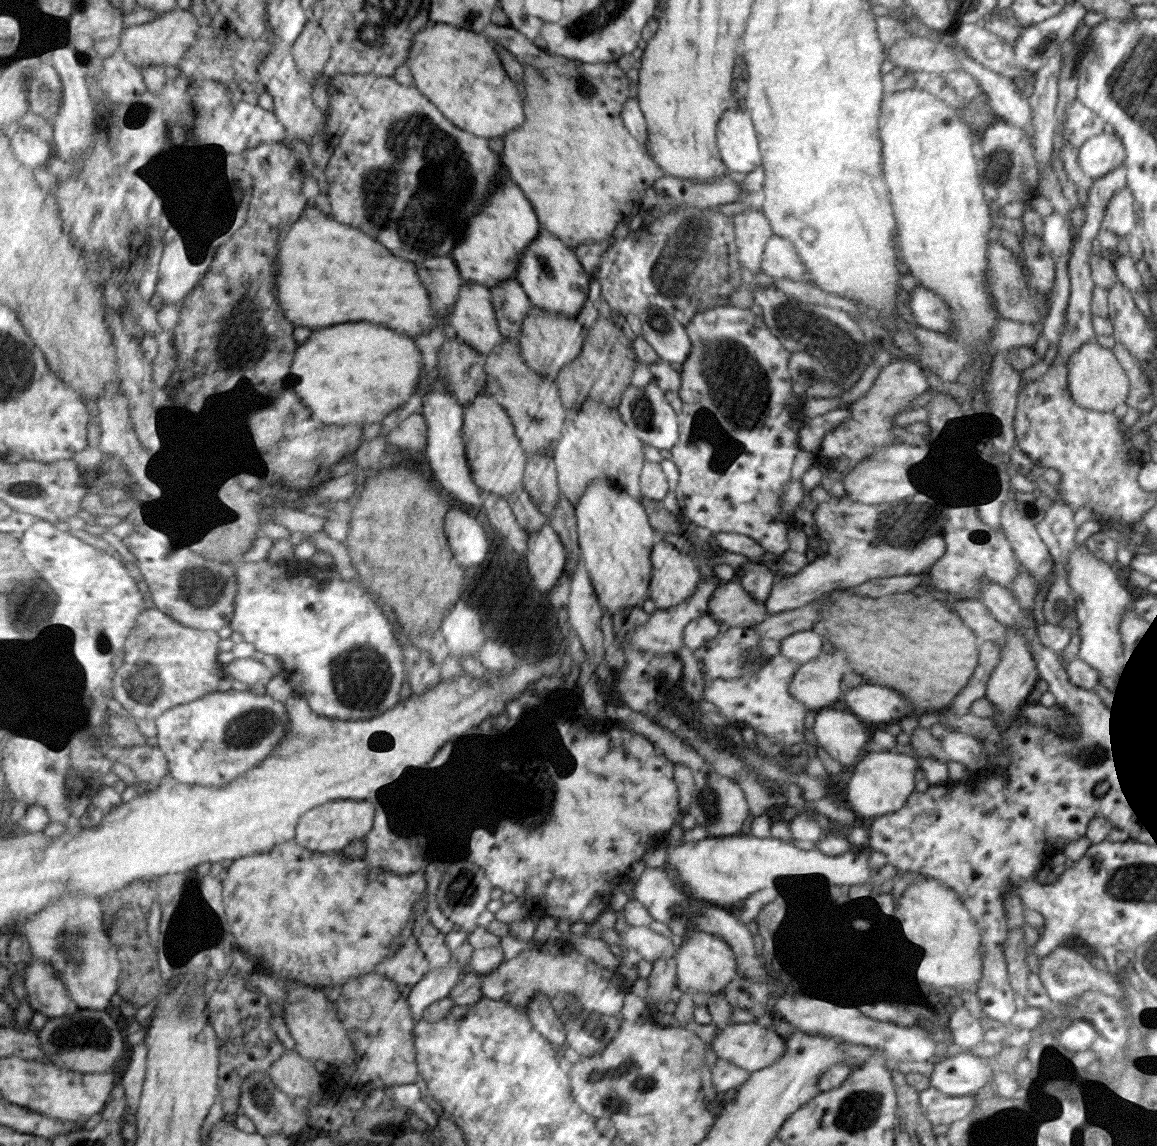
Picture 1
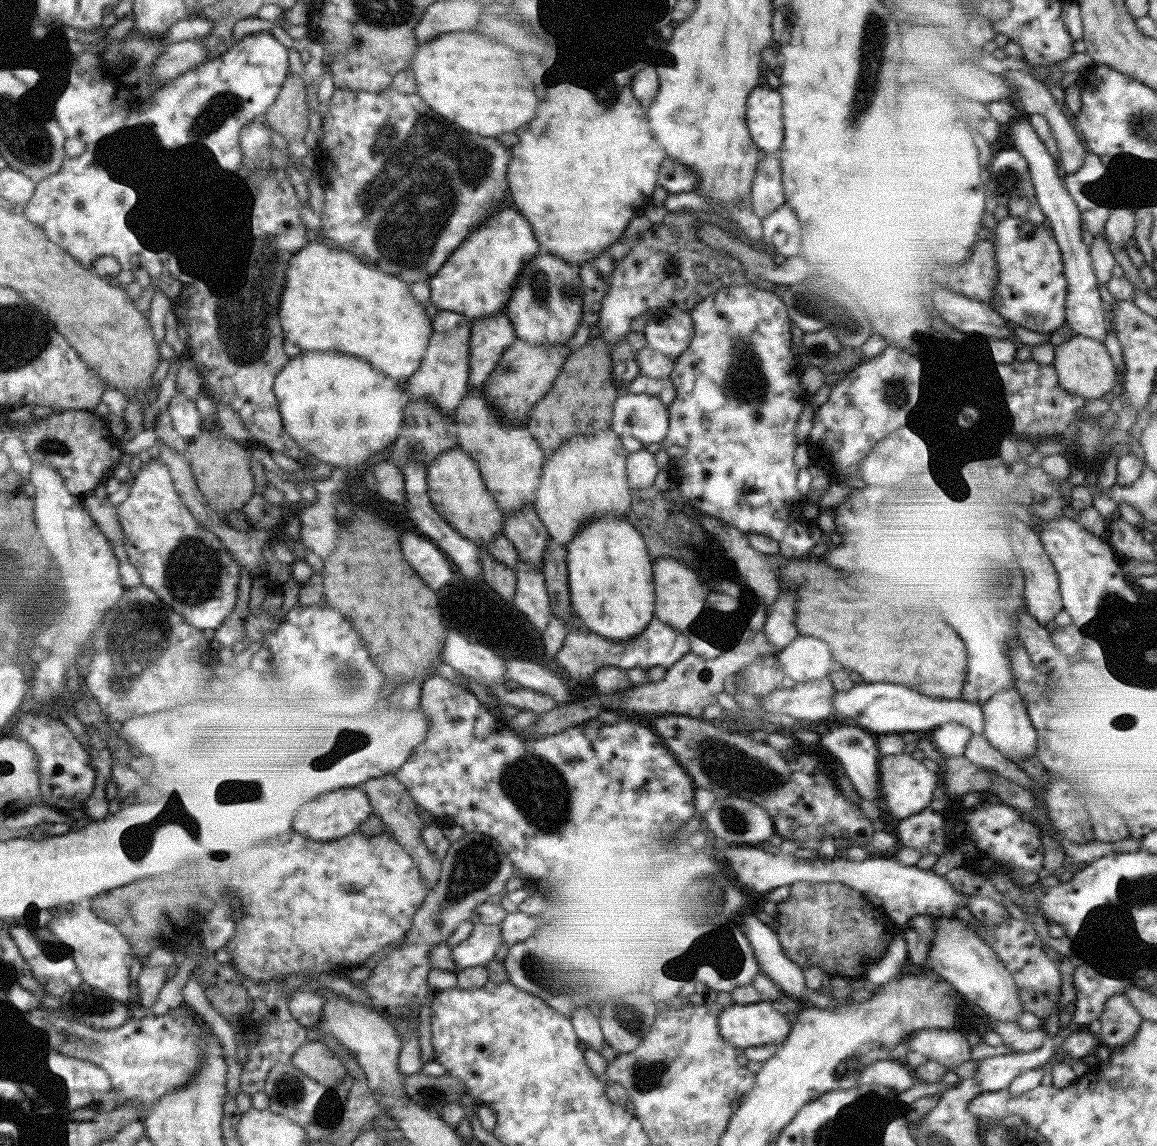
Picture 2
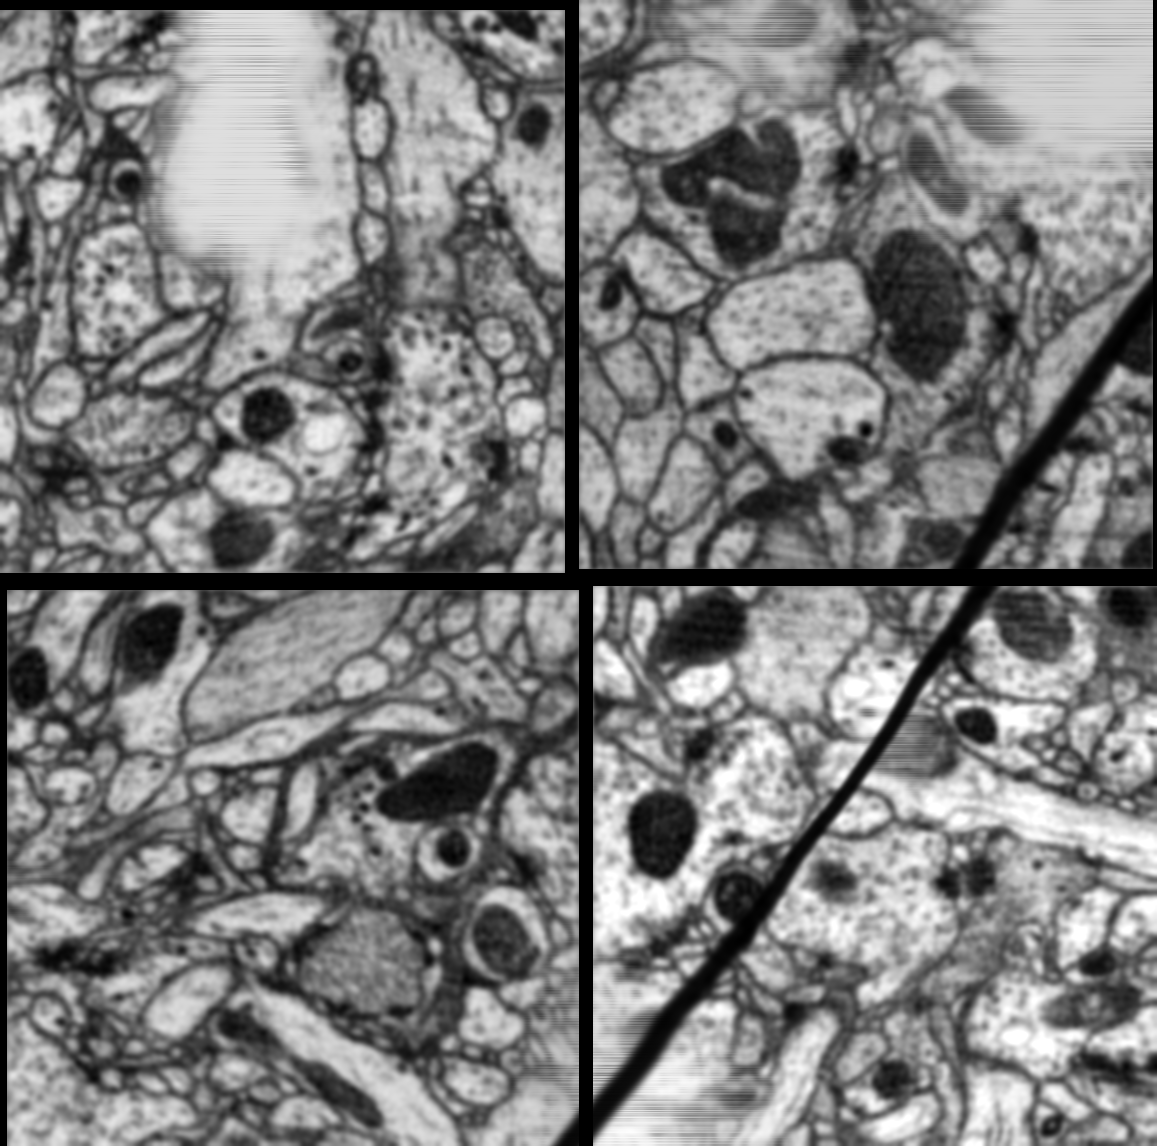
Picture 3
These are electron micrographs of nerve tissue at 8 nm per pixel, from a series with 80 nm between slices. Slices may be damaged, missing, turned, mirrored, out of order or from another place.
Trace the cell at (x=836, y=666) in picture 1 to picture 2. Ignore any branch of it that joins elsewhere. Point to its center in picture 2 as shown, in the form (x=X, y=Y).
(x=814, y=700)

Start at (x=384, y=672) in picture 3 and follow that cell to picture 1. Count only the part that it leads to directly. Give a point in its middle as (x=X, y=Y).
(x=802, y=646)

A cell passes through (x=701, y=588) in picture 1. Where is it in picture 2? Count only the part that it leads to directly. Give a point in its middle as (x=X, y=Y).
(x=584, y=654)

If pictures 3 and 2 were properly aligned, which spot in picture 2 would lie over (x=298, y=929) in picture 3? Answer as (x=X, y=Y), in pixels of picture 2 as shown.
(x=885, y=900)

